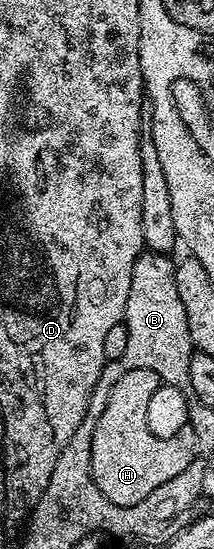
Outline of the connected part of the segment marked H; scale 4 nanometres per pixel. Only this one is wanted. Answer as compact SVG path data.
M135 368L120 376L114 386L108 389L105 405L99 410L99 417L91 428L91 473L102 495L116 506L136 506L151 491L157 490L163 483L180 475L197 456L196 436L191 427L184 428L168 438L152 435L146 425L148 399L162 384L160 374L149 368Z

